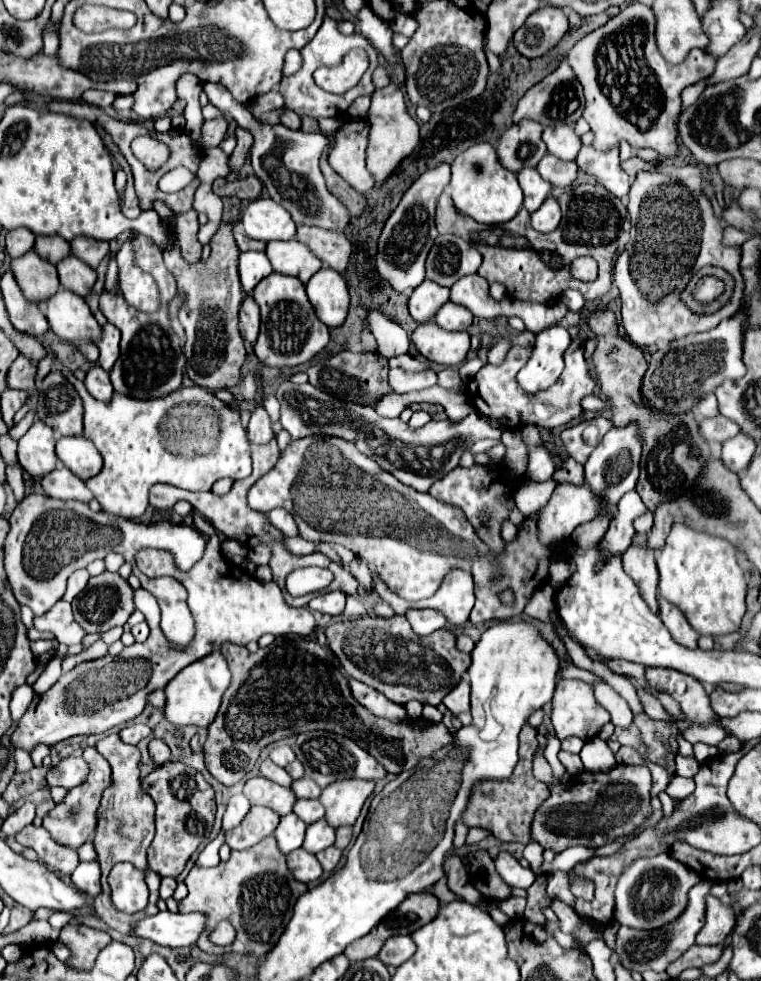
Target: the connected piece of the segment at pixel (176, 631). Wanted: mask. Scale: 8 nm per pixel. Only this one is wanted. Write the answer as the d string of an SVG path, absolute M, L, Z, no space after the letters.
M149 579L141 587L155 595L161 607L161 631L175 647L187 647L195 635L195 619L187 607L187 591L175 579Z

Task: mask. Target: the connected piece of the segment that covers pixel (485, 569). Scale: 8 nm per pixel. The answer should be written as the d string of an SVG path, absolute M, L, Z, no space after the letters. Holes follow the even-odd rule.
M329 435L291 441L277 465L251 487L247 503L259 513L269 513L275 507L287 509L293 513L299 535L305 541L341 543L357 557L365 559L371 569L407 601L431 597L447 569L467 569L473 575L477 595L469 617L473 625L493 619L505 621L519 615L541 581L547 581L547 575L539 575L541 565L563 557L563 551L543 549L539 545L535 515L525 519L517 541L507 545L507 553L501 559L491 557L487 545L477 539L459 507L439 499L435 501L429 493L419 493L403 485L373 459L363 455L351 441ZM497 569L503 569L501 583L491 581ZM505 589L511 589L515 595L515 601L509 605L499 599Z

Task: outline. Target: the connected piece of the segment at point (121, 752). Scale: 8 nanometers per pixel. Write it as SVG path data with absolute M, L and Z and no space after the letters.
M117 733L107 735L105 739L97 741L97 751L109 761L111 765L111 785L105 789L101 797L101 805L97 809L97 831L95 831L95 851L101 865L101 893L95 899L95 911L97 915L111 927L111 929L127 929L129 921L135 921L135 917L145 917L151 913L157 913L157 899L159 899L159 883L161 877L157 873L147 873L147 887L149 887L149 905L143 909L143 915L125 915L119 911L111 901L111 891L107 885L107 875L115 863L133 863L137 869L147 869L145 853L155 837L155 803L153 799L143 791L141 787L141 751L137 745L123 743Z

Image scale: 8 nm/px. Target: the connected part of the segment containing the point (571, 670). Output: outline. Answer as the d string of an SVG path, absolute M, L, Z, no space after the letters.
M573 663L561 665L561 669L559 669L559 677L561 677L561 679L583 679L583 681L587 681L587 683L599 681L599 677L595 677L593 673L585 671L585 669L579 669L579 667L575 667Z

